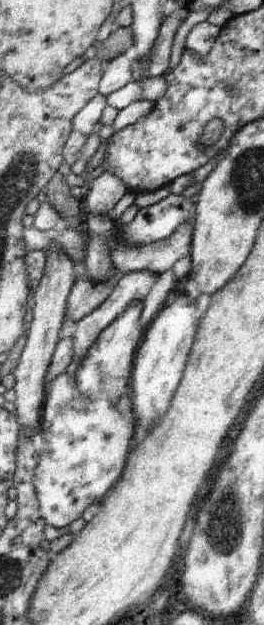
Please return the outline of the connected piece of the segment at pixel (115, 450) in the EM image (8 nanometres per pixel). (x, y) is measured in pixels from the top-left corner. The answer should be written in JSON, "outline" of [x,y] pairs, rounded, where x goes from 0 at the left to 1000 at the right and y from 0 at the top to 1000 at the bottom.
{"outline":[[[284,632],[223,661],[178,688],[148,690],[163,696],[163,712],[140,722],[140,746],[125,757],[121,776],[144,800],[144,814],[163,835],[189,843],[231,846],[273,834],[311,827],[314,818],[348,806],[386,802],[390,792],[462,760],[473,731],[489,725],[489,702],[504,698],[511,669],[477,632],[436,653],[386,637],[314,637]]]}

